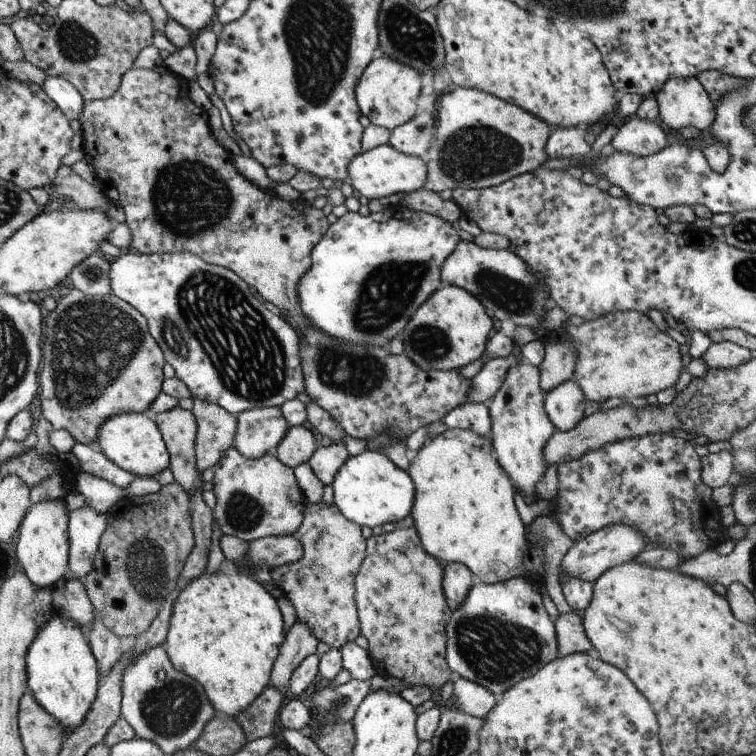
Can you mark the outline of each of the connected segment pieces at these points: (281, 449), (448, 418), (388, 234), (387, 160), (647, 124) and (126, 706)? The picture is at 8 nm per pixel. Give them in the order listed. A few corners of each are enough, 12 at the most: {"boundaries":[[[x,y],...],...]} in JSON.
{"boundaries":[[[309,425],[289,427],[276,454],[294,469],[309,463],[319,436]],[[483,402],[457,406],[444,416],[449,429],[482,436],[492,427]],[[348,212],[312,250],[312,328],[388,347],[442,285],[457,224]],[[388,144],[348,164],[348,190],[372,200],[424,189],[421,158]],[[633,117],[619,124],[609,148],[652,156],[666,146],[666,129]],[[161,646],[122,672],[121,716],[164,754],[215,716]]]}

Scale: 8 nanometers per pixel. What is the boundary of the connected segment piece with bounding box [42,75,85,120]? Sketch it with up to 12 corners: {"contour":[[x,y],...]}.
{"contour":[[48,75],[42,87],[69,120],[85,100],[65,78]]}

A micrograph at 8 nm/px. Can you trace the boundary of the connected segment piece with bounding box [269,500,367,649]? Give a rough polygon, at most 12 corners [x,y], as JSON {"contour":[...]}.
{"contour":[[307,503],[298,562],[269,569],[316,640],[361,634],[362,527]]}

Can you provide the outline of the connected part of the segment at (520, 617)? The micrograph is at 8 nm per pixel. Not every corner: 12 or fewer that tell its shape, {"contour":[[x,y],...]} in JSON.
{"contour":[[523,577],[476,580],[446,626],[451,672],[506,692],[559,656]]}

